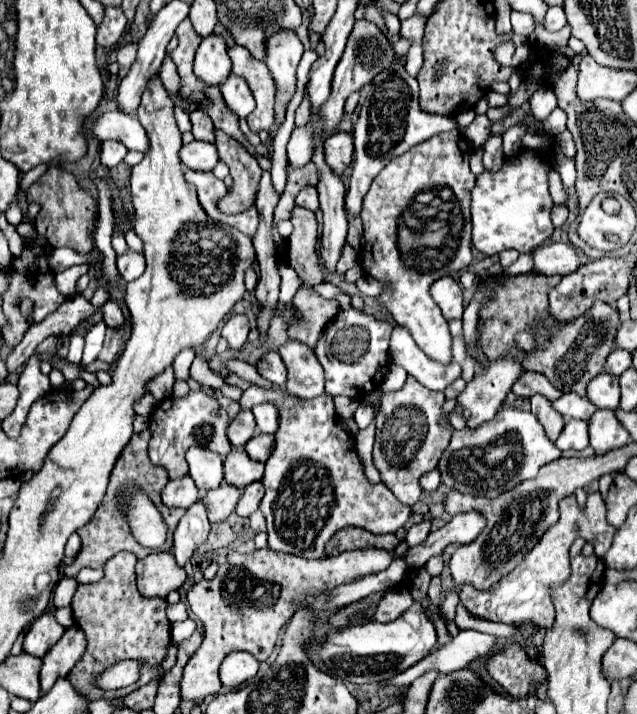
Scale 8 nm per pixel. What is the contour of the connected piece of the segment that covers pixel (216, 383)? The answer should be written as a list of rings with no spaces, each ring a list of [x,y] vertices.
[[[204,343],[202,346],[195,348],[195,352],[198,353],[191,364],[189,377],[202,386],[209,387],[210,389],[222,389],[222,386],[224,385],[223,380],[210,370],[203,357],[203,352],[206,346],[207,343]]]

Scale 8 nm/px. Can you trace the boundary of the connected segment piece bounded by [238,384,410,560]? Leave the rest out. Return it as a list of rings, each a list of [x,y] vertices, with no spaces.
[[[252,384],[238,400],[240,410],[270,402],[280,412],[274,450],[266,462],[262,484],[266,494],[260,510],[268,522],[268,548],[302,558],[324,558],[324,546],[334,532],[346,526],[362,526],[376,534],[396,532],[410,516],[410,508],[396,500],[384,484],[370,484],[354,450],[354,438],[338,424],[332,396],[312,400],[284,396]]]

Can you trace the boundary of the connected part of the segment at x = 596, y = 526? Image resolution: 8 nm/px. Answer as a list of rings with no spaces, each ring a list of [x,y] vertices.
[[[600,492],[588,494],[586,506],[578,506],[574,496],[568,496],[560,502],[560,520],[552,524],[544,536],[540,538],[540,544],[536,544],[524,560],[508,574],[504,576],[496,586],[490,590],[476,590],[470,584],[464,584],[460,588],[460,602],[466,606],[466,610],[474,618],[482,620],[492,620],[492,622],[504,622],[504,624],[518,624],[518,622],[532,622],[544,628],[552,628],[554,624],[554,606],[552,606],[552,596],[550,590],[554,586],[564,584],[570,578],[570,558],[568,550],[576,538],[584,538],[586,542],[594,544],[594,554],[600,558],[604,552],[608,552],[612,544],[616,528],[612,528],[606,520],[606,506],[602,502]]]

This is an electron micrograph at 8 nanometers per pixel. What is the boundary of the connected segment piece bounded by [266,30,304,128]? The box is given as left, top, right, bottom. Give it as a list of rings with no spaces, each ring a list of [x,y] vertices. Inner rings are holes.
[[[282,30],[268,40],[270,42],[268,42],[266,66],[270,68],[270,74],[276,84],[276,128],[278,128],[282,126],[288,102],[296,92],[296,68],[304,48],[296,32]]]

